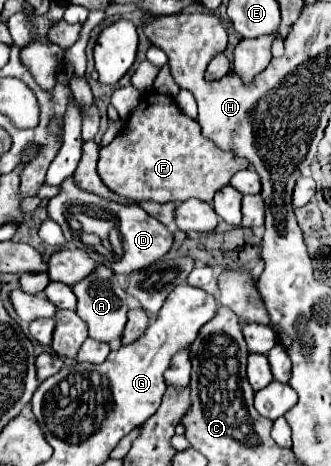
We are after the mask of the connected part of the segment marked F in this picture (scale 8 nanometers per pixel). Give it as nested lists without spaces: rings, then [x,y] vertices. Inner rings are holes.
[[[147,92],[125,122],[125,128],[109,146],[101,148],[97,172],[103,184],[127,198],[129,204],[143,200],[183,202],[189,198],[211,202],[215,192],[227,186],[231,176],[247,166],[249,162],[245,158],[225,152],[205,138],[199,124],[185,116],[173,98]]]

